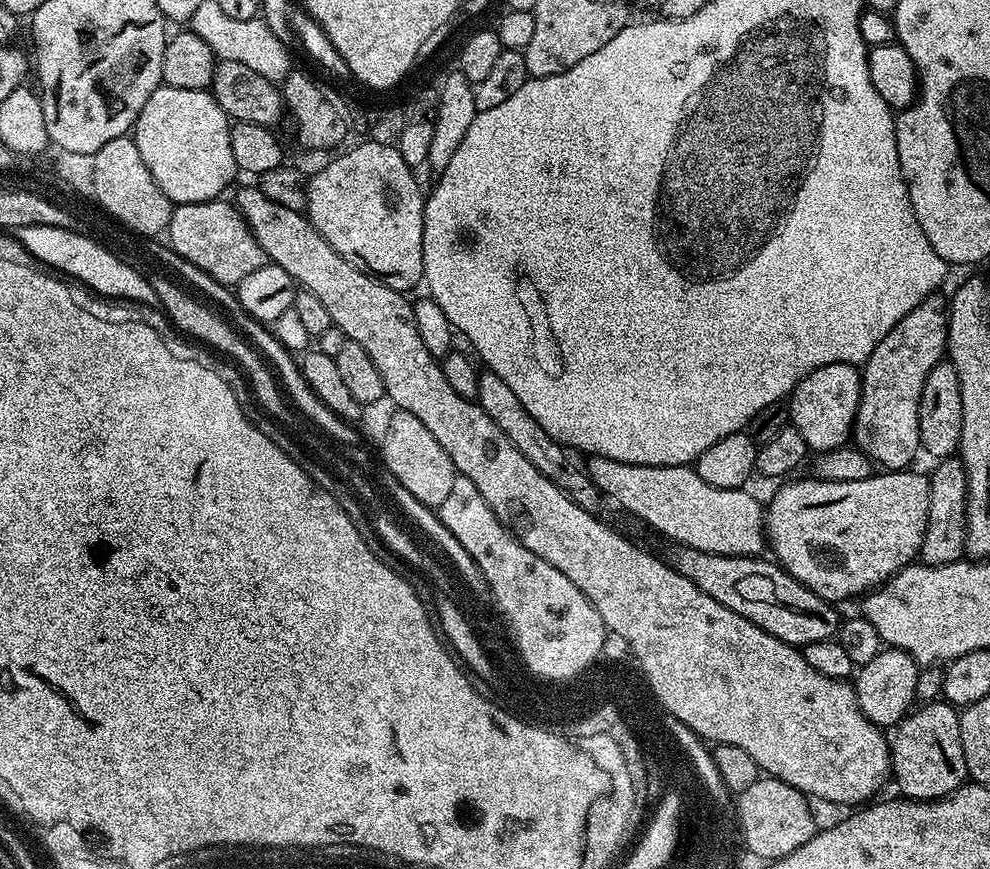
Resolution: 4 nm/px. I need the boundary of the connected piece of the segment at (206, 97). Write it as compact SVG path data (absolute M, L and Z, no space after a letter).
M156 88L138 114L134 139L142 162L173 205L217 199L238 176L234 150L230 150L230 121L211 91Z

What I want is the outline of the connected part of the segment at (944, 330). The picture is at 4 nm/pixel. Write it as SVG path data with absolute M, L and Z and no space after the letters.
M940 294L927 296L898 326L894 326L874 346L874 354L862 365L860 378L860 401L856 411L856 422L852 426L855 447L861 448L873 465L884 470L904 470L915 458L920 446L920 403L922 402L922 386L926 386L926 374L934 370L945 359L948 350L948 300Z

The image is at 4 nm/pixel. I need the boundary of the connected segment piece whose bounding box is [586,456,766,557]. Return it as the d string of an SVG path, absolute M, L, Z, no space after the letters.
M588 456L588 477L605 497L621 504L632 516L645 520L678 546L706 554L759 557L766 548L763 503L759 504L744 488L722 490L698 478L695 467L638 466L620 464L614 458Z

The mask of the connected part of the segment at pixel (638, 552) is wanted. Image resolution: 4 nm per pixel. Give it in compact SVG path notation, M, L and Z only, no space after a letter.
M256 186L242 189L234 197L234 203L243 214L244 221L254 234L258 246L262 246L265 257L271 263L282 266L282 270L286 270L286 274L290 274L290 278L295 280L303 291L314 294L314 298L318 298L318 302L322 302L322 306L326 306L333 325L341 328L350 340L358 342L358 346L362 346L366 350L366 354L370 354L370 362L374 362L374 366L378 366L378 374L382 374L387 399L389 401L392 399L399 411L414 414L414 418L418 418L418 422L422 422L422 426L426 426L426 430L430 430L430 434L434 434L438 446L442 446L442 450L446 450L450 462L454 462L457 473L470 478L470 482L474 482L474 486L478 486L478 494L482 494L482 498L486 498L486 506L490 506L490 510L494 510L496 517L515 536L519 544L526 546L526 550L530 550L530 554L538 554L538 558L542 558L542 562L550 562L550 566L554 566L554 570L562 570L562 574L566 574L566 578L570 578L570 582L574 582L574 586L578 586L578 590L582 590L582 594L586 594L586 598L594 606L594 610L598 610L605 629L609 633L626 638L635 663L640 663L640 668L644 671L645 678L648 679L647 691L651 693L667 715L681 725L685 724L689 728L685 728L689 733L695 734L704 742L742 746L742 750L746 750L746 754L750 754L750 758L754 758L761 773L775 776L777 780L794 786L812 798L817 796L818 799L829 800L832 804L860 806L871 801L875 797L872 795L887 780L889 783L892 771L892 750L889 737L886 735L885 729L879 728L877 724L864 717L858 706L855 687L848 680L835 680L826 674L818 674L818 670L814 670L814 666L810 666L810 662L806 662L803 651L799 647L766 634L766 630L754 626L754 622L742 618L742 614L734 614L734 610L722 606L722 602L714 602L714 598L710 598L710 594L698 590L698 586L694 586L694 582L690 582L690 578L686 578L680 571L677 571L671 563L663 564L658 557L643 552L638 545L631 544L624 536L619 536L610 525L603 524L599 520L601 517L597 513L582 510L582 506L578 506L567 494L558 490L558 486L554 486L554 482L550 482L550 478L546 478L534 466L530 466L530 462L526 458L522 458L522 454L514 446L514 442L510 442L510 438L506 438L506 434L502 434L502 430L498 430L498 426L494 426L494 418L490 418L490 414L486 414L486 410L482 410L479 404L462 398L451 388L450 382L446 382L440 369L440 360L432 356L430 350L426 350L426 345L418 335L418 322L414 322L414 310L412 309L413 301L405 293L395 292L390 286L386 286L382 280L377 280L376 277L350 266L350 262L346 262L346 258L342 258L342 254L333 250L330 242L326 242L326 238L322 238L322 234L318 234L318 230L308 221L304 212L286 210L286 206L278 206L278 202L270 202L270 198L266 198L266 194L262 194L259 187Z

